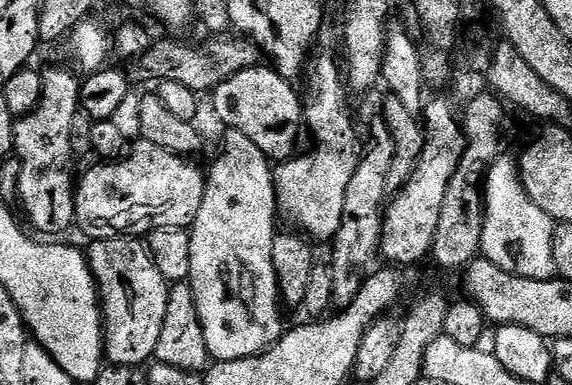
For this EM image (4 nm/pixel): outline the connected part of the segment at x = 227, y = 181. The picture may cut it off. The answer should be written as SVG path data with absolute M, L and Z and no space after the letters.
M226 129L219 143L221 155L213 167L208 167L203 204L199 216L195 216L189 230L191 236L191 272L187 279L195 292L195 304L199 308L199 320L203 324L203 336L207 336L210 359L218 362L243 360L261 354L281 339L281 310L283 303L277 290L275 264L271 260L271 248L275 227L279 222L277 189L273 183L274 167L268 156L259 152L243 132Z

